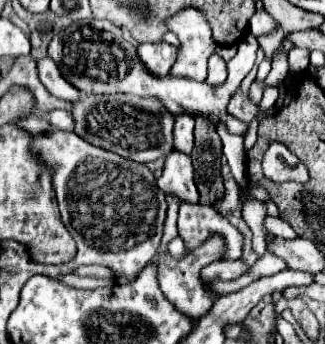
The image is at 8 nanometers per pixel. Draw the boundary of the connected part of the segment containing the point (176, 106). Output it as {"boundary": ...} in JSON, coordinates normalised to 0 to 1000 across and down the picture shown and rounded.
{"boundary":[[[255,61],[225,67],[188,96],[175,96],[151,125],[151,166],[175,183],[188,218],[231,247],[249,270],[292,270],[292,276],[342,276],[342,270],[403,270],[428,282],[483,282],[508,299],[508,311],[551,334],[582,328],[588,340],[631,340],[637,352],[655,352],[655,363],[692,363],[705,387],[735,387],[742,398],[760,392],[766,358],[717,340],[698,328],[698,299],[711,288],[711,270],[723,270],[742,247],[742,235],[760,224],[760,212],[785,189],[785,154],[791,154],[791,119],[778,102],[760,102],[735,125],[729,160],[698,180],[698,235],[680,253],[643,253],[631,235],[606,241],[563,224],[477,224],[465,218],[440,183],[422,166],[422,131],[403,125],[378,84],[342,73],[335,61]]]}

